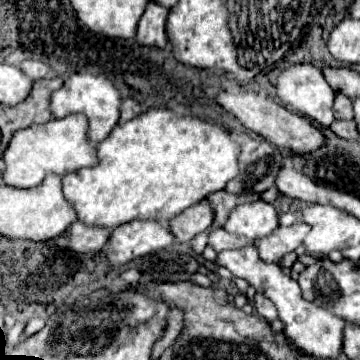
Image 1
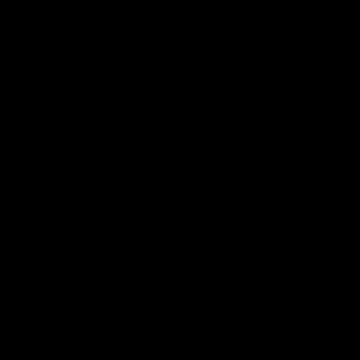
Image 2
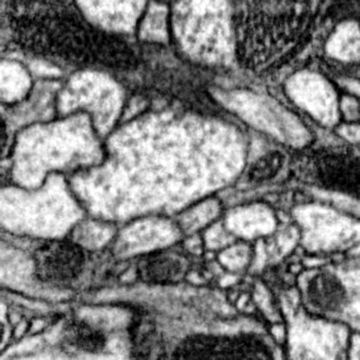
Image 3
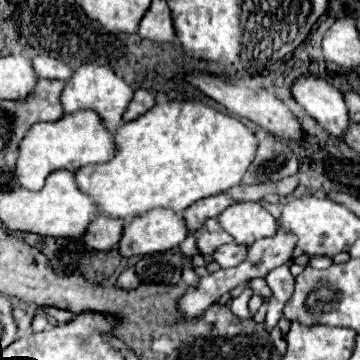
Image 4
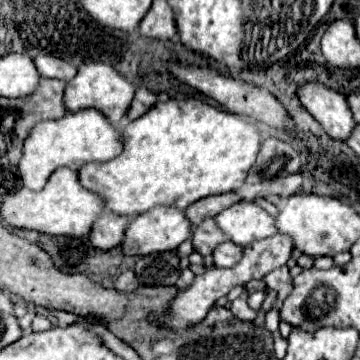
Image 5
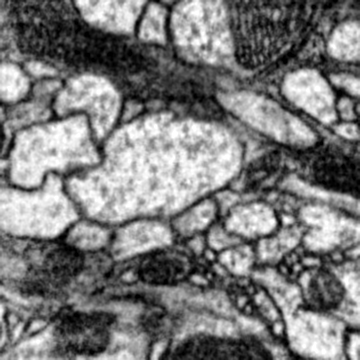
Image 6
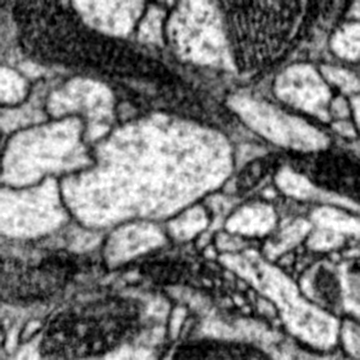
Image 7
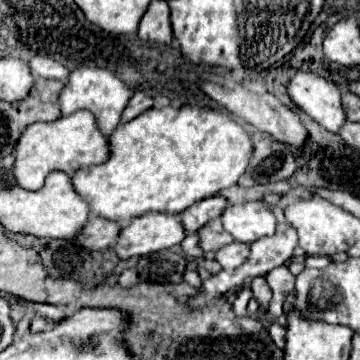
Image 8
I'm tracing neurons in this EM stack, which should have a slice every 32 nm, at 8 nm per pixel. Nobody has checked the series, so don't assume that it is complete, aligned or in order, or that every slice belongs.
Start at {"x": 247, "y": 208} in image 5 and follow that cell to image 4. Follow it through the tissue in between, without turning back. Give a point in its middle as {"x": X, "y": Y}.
{"x": 248, "y": 222}

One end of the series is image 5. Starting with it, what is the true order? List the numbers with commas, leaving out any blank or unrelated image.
5, 4, 8, 3, 6, 1, 7

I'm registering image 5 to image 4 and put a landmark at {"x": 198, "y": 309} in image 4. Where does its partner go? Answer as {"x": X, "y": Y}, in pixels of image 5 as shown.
{"x": 198, "y": 309}

